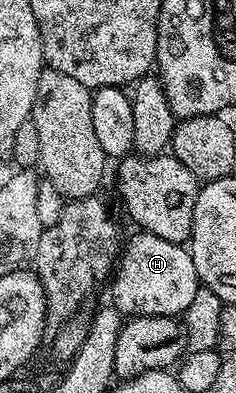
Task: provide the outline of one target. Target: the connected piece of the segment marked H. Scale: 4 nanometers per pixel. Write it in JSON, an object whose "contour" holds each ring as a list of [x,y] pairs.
{"contour":[[[143,230],[137,236],[127,237],[118,263],[114,268],[111,307],[119,310],[121,317],[133,316],[175,316],[183,317],[184,312],[194,302],[194,294],[202,287],[194,270],[192,253],[184,244],[166,242],[158,234]]]}

